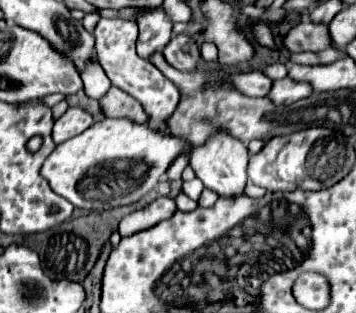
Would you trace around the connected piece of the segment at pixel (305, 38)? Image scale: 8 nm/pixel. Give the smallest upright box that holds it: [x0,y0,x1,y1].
[284,22,332,52]

